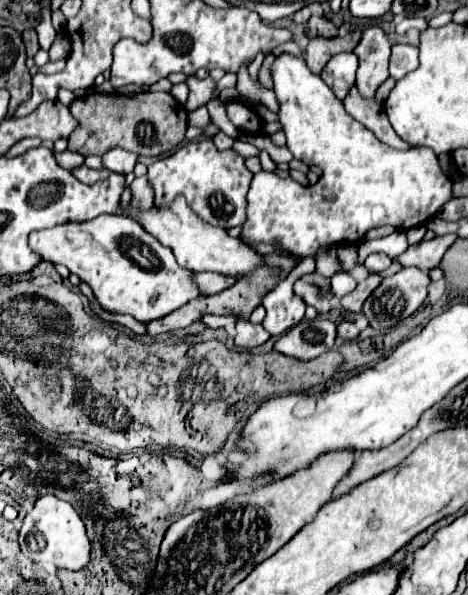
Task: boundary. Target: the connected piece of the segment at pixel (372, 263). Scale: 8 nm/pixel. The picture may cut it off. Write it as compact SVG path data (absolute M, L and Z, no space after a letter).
M383 252L369 254L369 256L365 258L365 262L363 262L363 266L365 266L367 270L371 270L371 272L383 272L385 268L389 268L389 264L391 264L391 258L389 258L387 254L383 254Z

